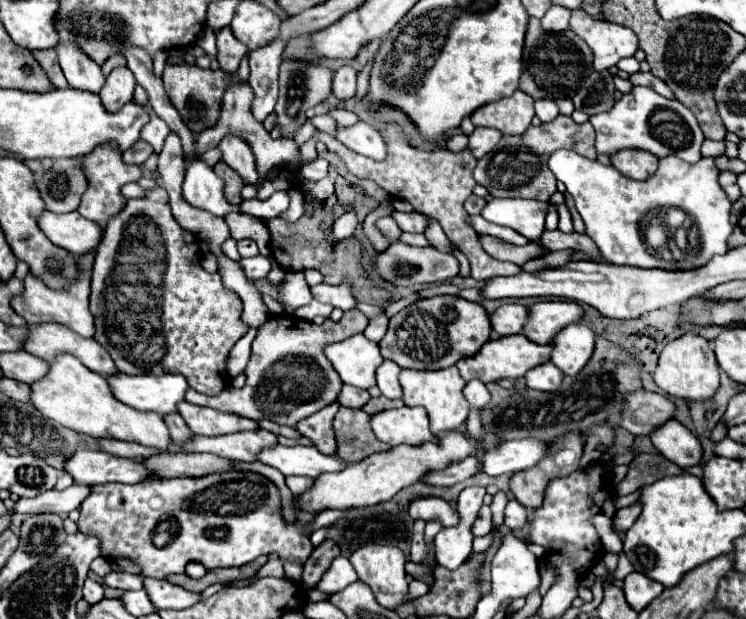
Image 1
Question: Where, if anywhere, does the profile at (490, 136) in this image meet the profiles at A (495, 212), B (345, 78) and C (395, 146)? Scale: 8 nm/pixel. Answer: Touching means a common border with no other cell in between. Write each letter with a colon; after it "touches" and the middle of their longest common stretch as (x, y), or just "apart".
A: apart
B: apart
C: touches (471, 153)

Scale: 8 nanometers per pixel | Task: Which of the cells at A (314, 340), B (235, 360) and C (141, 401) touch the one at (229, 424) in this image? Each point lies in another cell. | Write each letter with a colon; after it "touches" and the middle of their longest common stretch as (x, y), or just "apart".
A: touches (221, 410)
B: apart
C: touches (177, 404)

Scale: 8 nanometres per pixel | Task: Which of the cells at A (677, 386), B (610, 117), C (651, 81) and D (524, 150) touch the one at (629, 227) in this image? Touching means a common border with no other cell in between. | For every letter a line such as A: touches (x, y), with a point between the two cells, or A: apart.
A: apart
B: touches (681, 159)
C: apart
D: touches (567, 149)

